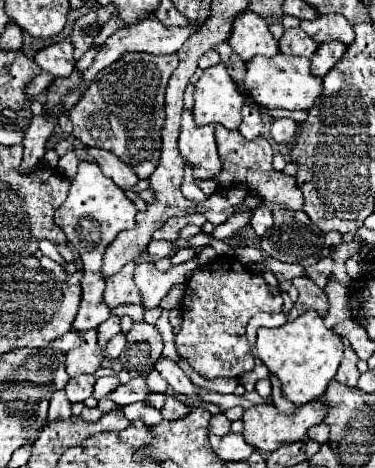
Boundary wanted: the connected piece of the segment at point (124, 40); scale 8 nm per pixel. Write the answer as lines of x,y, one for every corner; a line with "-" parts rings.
146,18
146,20
142,20
142,22
138,22
138,24
134,24
134,26
124,26
124,28
120,28
120,30
116,30
104,44
102,44
102,48
100,48
100,52
98,52
98,56
96,56
96,60
94,60
94,64
84,72
84,80
86,80
86,84
82,86
82,88
78,88
78,90
74,90
74,92
70,92
66,98
64,98
64,108
66,110
70,110
78,100
80,100
80,96
82,96
82,92
88,88
88,84
94,80
94,76
102,70
102,68
106,68
106,66
110,66
112,62
116,62
118,58
122,58
126,52
148,52
148,54
174,54
194,32
200,32
202,30
202,24
190,24
190,28
166,28
160,20
156,20
156,18

